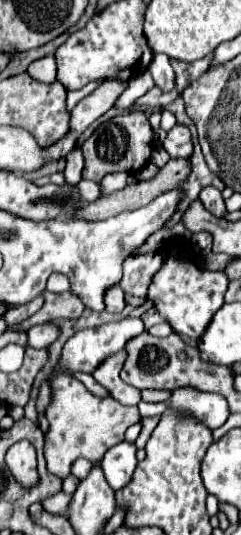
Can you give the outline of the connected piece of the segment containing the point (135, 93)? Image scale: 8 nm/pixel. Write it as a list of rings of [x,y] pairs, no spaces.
[[[144,71],[144,75],[138,75],[136,79],[130,81],[130,85],[128,85],[126,91],[118,97],[116,103],[124,103],[124,109],[130,109],[130,107],[136,103],[136,99],[140,99],[140,97],[142,97],[144,93],[148,93],[152,87],[154,87],[154,79],[152,79],[152,75],[150,75],[148,71]]]

